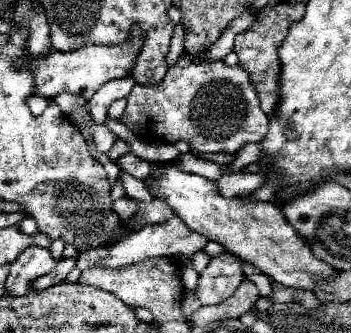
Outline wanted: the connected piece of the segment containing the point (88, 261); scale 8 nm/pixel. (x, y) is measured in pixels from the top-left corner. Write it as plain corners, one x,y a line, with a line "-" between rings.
173,215
169,221
161,223
161,225
147,225
141,231
133,231
129,233
125,239
121,239
117,245
111,247
103,247
103,249
91,249
87,253
81,253
77,259
77,267
81,271
93,267
93,265
101,265
107,269
119,269
119,267
127,267
127,265
135,265
143,259
149,257
177,257
179,261
183,259
191,259
191,255
199,249
203,249
207,245
207,237
203,237
201,233
191,231
177,215

